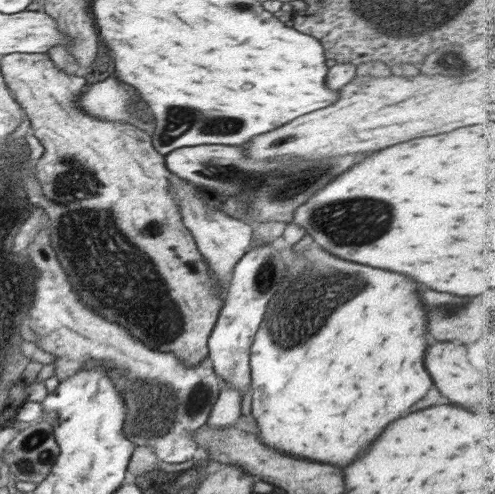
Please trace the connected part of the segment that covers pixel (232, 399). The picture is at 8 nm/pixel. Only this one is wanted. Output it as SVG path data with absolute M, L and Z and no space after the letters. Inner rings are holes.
M221 383L223 386L219 392L216 403L208 416L207 424L210 426L237 426L241 415L242 394L240 390L234 390L230 384Z

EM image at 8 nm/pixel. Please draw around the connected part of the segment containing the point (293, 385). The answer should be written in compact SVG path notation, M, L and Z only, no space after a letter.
M312 244L307 251L298 255L293 250L289 250L292 259L310 259L310 268L314 264L316 272L292 272L287 270L287 276L281 283L276 296L267 302L266 312L264 313L261 327L256 331L254 342L251 346L250 366L251 366L251 390L252 390L252 416L257 422L256 436L266 447L280 451L280 453L290 456L297 456L336 466L346 466L348 462L354 462L358 456L366 452L366 448L374 442L380 432L386 430L386 426L394 420L398 420L410 406L414 406L418 400L424 398L424 394L432 388L432 380L428 372L424 370L424 355L427 351L428 342L434 338L426 338L426 312L422 310L422 304L418 302L418 292L416 292L416 282L410 280L404 274L398 272L388 272L388 270L378 270L378 268L368 268L362 264L352 264L338 260L332 254L326 254L320 250L316 244Z

